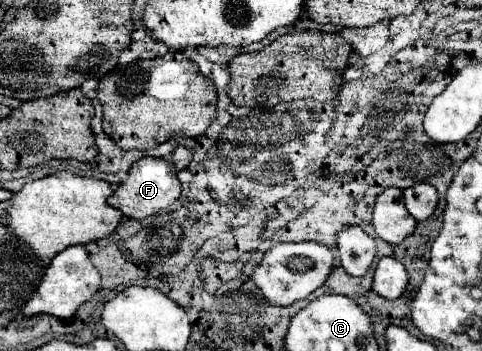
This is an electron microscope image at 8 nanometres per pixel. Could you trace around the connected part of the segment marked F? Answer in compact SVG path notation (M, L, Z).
M143 157L133 163L133 167L127 173L127 181L117 187L117 191L109 197L109 205L119 209L123 215L131 219L145 219L171 203L175 203L181 195L181 183L177 179L177 169L169 159L155 159L155 157Z

